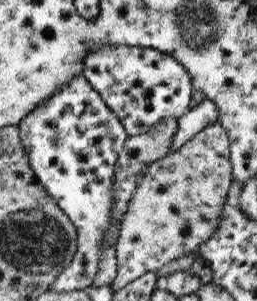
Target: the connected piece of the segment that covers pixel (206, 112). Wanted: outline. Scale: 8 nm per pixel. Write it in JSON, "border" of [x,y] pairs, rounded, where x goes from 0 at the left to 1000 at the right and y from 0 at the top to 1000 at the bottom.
{"border":[[[794,329],[770,349],[732,362],[693,395],[693,432],[661,488],[661,508],[689,502],[716,475],[790,435],[817,409],[848,405],[852,365],[837,339]]]}

